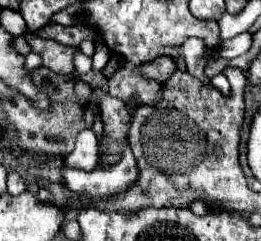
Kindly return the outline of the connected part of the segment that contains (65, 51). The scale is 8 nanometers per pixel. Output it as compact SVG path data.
M26 32L25 38L30 46L32 46L32 50L42 56L42 66L50 68L52 72L72 76L72 72L74 72L74 52L78 48L64 46L64 44L60 44L56 40L38 38L32 32Z

